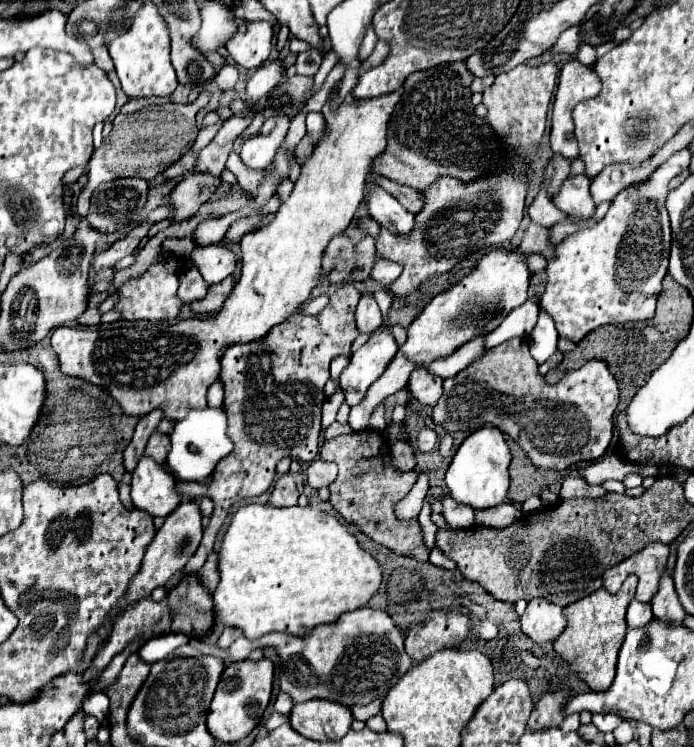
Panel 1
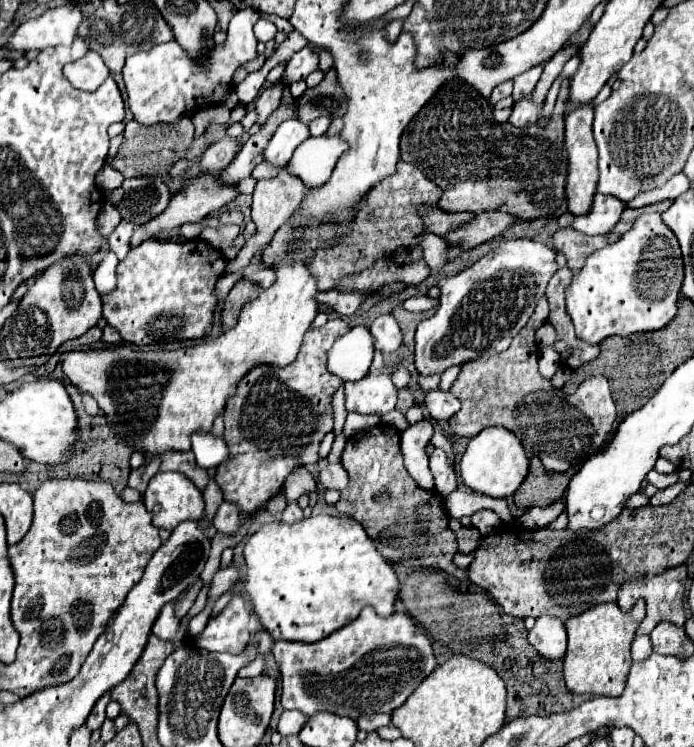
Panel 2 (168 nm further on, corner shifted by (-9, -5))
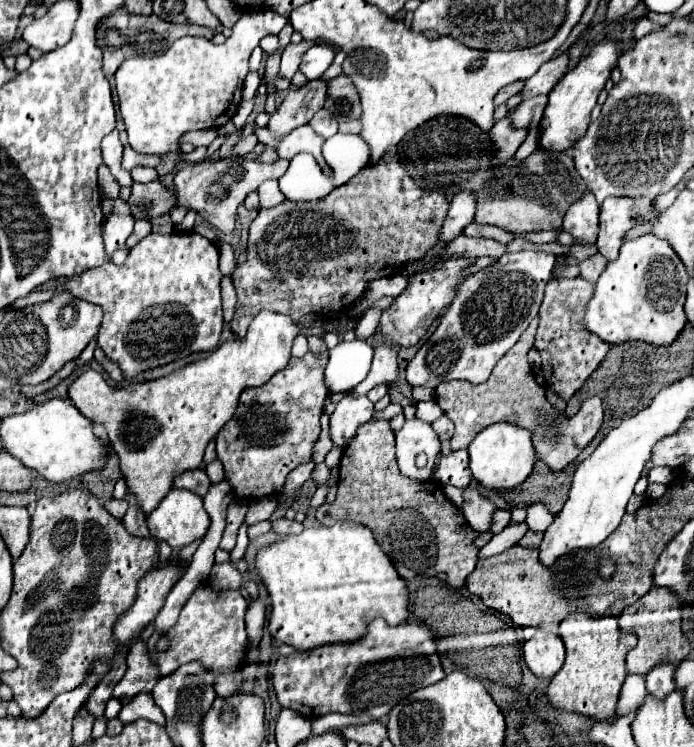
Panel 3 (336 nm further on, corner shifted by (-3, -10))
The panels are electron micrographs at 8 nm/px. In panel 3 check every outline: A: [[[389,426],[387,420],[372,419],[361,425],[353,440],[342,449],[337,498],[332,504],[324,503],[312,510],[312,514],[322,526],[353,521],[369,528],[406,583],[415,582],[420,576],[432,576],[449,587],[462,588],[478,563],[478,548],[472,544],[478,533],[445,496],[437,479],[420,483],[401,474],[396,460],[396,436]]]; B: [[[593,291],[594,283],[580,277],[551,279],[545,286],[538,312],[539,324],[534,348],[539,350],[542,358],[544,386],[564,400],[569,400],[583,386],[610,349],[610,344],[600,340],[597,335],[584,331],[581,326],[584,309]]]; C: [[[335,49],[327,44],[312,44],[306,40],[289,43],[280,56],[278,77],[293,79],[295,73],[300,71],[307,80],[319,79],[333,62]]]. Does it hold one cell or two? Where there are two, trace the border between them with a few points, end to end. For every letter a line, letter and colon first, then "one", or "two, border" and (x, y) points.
A: one
B: one
C: two, border (312, 44), (300, 57), (299, 70)

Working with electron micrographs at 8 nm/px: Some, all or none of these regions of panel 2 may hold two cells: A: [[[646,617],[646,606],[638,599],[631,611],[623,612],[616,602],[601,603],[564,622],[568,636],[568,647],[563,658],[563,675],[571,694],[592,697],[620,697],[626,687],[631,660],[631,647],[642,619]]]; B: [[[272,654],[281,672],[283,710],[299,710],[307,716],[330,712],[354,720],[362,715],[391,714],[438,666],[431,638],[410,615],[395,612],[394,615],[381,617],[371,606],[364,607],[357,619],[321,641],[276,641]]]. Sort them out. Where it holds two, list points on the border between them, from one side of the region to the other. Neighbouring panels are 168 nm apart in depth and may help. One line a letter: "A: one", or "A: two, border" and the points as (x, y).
A: one
B: one

